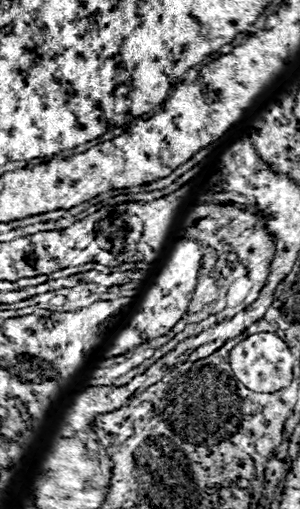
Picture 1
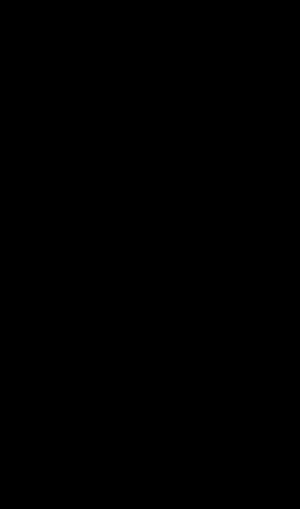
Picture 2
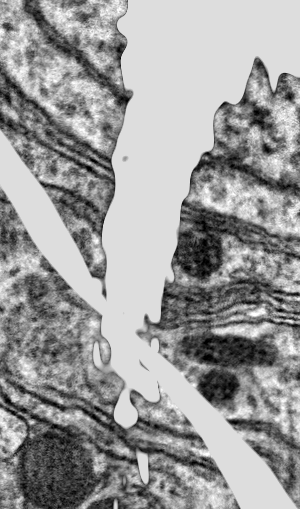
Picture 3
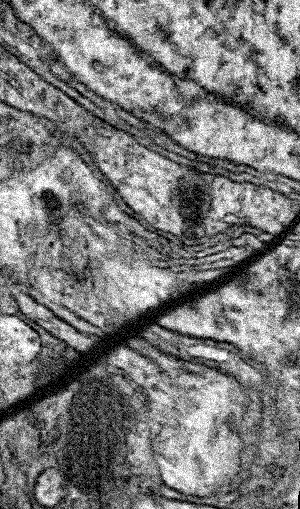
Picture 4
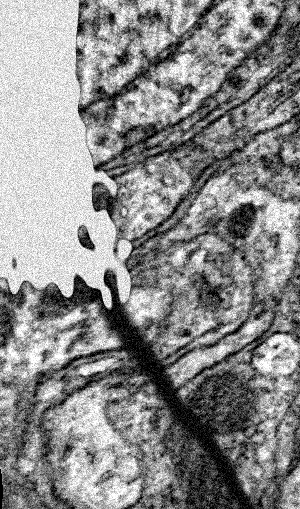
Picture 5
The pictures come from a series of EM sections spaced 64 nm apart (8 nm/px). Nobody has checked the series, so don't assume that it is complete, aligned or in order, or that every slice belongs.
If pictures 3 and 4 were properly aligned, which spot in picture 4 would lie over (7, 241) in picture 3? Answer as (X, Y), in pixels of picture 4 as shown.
(24, 151)

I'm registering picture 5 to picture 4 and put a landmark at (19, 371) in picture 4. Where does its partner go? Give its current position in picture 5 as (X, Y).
(273, 386)

